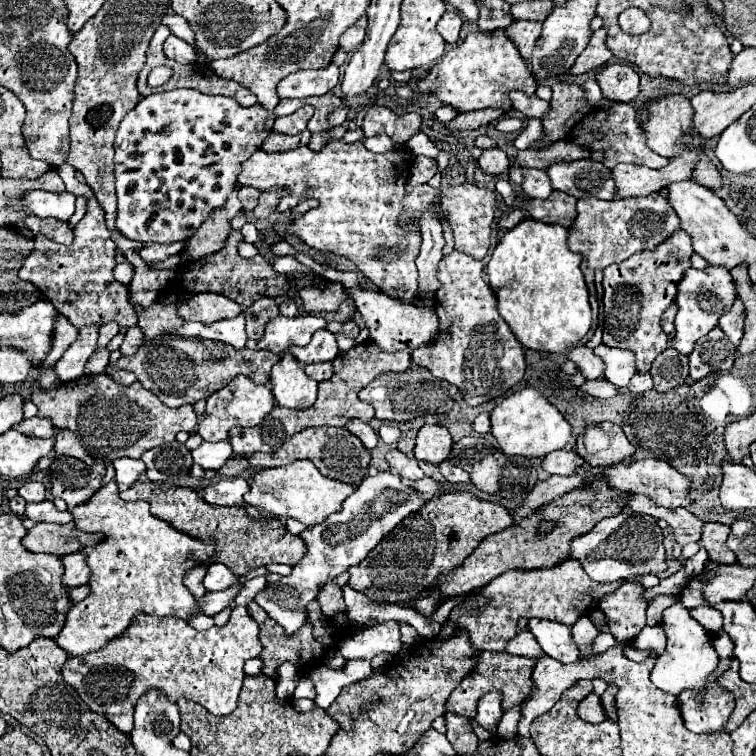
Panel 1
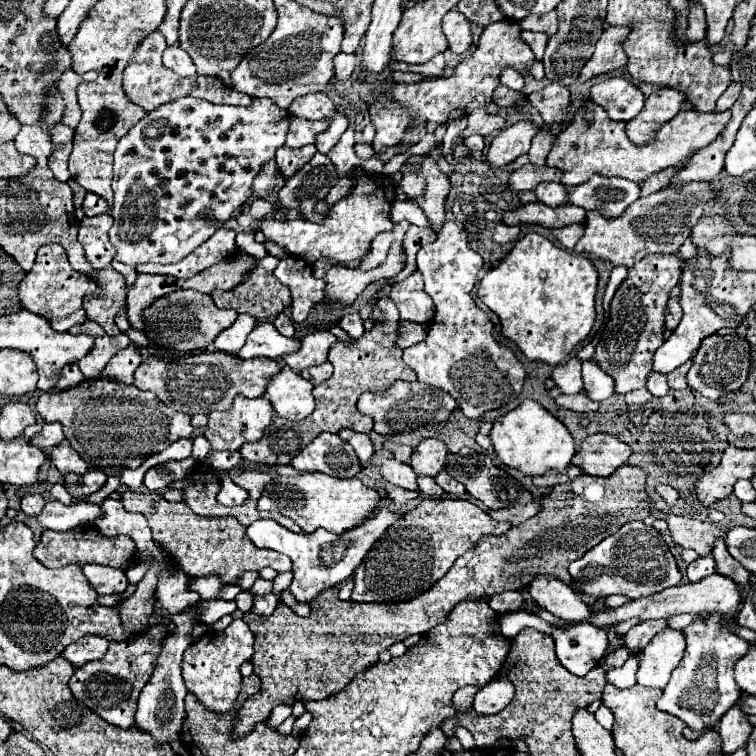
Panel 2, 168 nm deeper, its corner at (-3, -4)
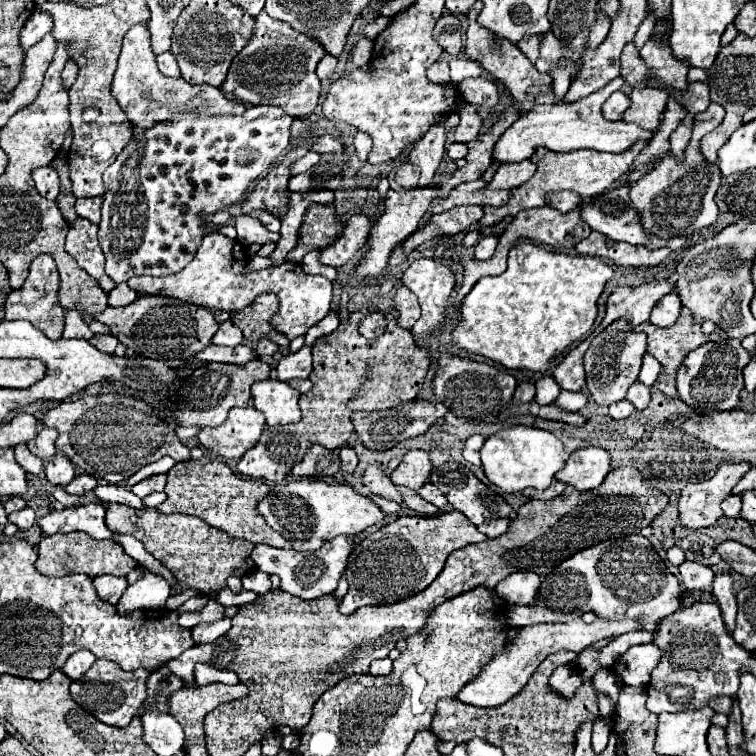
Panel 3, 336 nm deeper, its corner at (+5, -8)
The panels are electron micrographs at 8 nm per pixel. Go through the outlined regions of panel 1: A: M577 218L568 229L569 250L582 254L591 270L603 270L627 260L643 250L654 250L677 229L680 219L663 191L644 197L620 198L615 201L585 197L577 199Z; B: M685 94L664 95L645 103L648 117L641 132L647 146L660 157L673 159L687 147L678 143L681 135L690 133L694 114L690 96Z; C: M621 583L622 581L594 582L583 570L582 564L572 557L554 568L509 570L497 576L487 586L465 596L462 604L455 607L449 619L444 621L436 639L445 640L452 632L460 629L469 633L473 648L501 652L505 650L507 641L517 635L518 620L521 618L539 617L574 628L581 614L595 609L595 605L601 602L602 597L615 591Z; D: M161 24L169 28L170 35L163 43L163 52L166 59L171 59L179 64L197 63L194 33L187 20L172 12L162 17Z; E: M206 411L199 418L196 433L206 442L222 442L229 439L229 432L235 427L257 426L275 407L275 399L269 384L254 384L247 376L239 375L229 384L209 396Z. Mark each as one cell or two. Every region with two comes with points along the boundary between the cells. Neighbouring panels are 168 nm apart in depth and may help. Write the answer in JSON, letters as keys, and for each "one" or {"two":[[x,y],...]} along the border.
{"A":"one","B":"one","C":"one","D":{"two":[[170,35],[180,37],[195,47]]},"E":"one"}

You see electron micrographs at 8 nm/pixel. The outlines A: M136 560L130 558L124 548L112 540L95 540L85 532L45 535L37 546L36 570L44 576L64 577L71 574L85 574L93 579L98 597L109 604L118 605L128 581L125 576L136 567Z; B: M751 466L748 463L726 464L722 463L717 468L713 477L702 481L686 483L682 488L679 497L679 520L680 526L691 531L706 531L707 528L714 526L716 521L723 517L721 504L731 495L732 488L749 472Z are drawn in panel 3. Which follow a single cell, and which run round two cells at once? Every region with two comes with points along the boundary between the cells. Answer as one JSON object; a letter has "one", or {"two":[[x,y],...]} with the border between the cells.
{"A":{"two":[[124,577],[105,574],[97,575],[93,579]]},"B":"one"}

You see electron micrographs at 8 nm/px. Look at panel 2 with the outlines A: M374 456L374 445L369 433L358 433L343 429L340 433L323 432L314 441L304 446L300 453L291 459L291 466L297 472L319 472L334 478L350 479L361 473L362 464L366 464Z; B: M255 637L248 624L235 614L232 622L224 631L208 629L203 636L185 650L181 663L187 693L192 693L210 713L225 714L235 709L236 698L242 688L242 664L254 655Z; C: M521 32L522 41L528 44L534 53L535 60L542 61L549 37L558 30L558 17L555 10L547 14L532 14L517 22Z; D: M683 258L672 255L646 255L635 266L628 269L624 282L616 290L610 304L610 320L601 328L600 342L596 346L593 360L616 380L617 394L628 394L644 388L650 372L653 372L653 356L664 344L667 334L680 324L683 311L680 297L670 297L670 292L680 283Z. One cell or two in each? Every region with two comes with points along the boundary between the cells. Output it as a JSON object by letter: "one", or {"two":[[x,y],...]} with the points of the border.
{"A":{"two":[[337,435],[351,445],[361,464]]},"B":"one","C":{"two":[[522,31],[524,29],[542,31],[548,37]]},"D":{"two":[[670,297],[665,307],[664,330],[666,334]]}}

